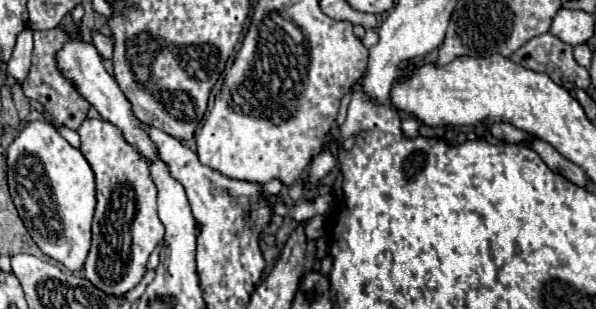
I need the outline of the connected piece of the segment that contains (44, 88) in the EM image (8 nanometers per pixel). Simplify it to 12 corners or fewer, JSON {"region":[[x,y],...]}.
{"region":[[35,31],[23,93],[77,129],[89,103],[59,73],[55,53],[69,35]]}

